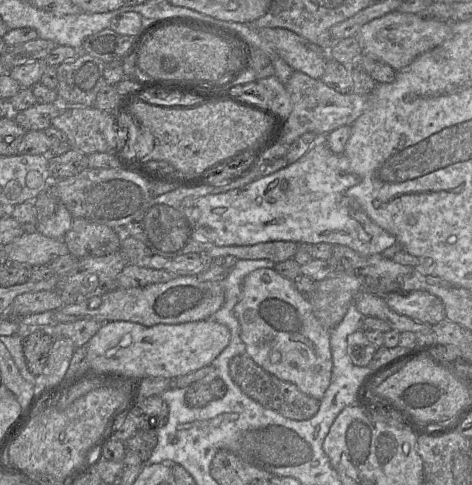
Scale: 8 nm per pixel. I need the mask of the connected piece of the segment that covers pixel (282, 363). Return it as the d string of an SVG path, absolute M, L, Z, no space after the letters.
M260 268L250 272L244 278L242 284L242 297L234 307L234 314L240 323L240 337L245 343L246 353L258 366L263 368L265 371L273 374L280 380L295 384L303 393L317 400L322 399L326 389L330 384L333 368L332 353L330 348L330 331L326 329L317 319L310 301L297 290L293 280L280 275L274 268Z

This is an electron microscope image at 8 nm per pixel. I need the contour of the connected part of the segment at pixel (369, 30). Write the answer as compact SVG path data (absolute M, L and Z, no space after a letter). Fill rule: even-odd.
M394 11L365 24L354 36L361 46L362 55L385 63L398 72L421 54L449 40L453 32L451 23L425 20L418 14Z

